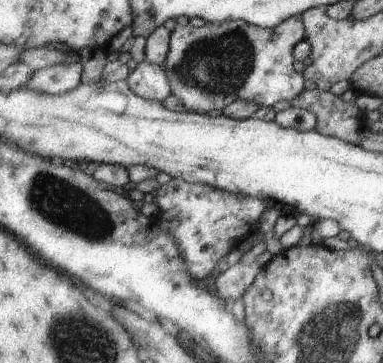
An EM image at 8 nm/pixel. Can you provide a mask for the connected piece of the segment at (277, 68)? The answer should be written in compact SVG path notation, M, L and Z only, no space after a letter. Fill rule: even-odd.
M300 16L290 17L288 20L285 20L283 23L280 23L274 28L260 28L251 24L246 23L246 21L226 21L223 23L212 23L206 24L202 28L192 27L188 24L186 26L178 25L173 31L171 31L171 39L169 46L169 53L167 56L166 64L164 65L166 76L168 77L168 82L171 88L171 94L173 94L183 105L186 111L197 112L200 114L206 114L209 111L223 111L228 105L234 104L236 101L243 100L248 101L254 104L257 104L260 108L268 108L273 106L275 103L281 101L294 100L294 97L300 95L304 91L304 83L307 83L307 80L303 77L302 74L297 73L294 70L294 57L292 55L295 46L305 40L305 28Z

